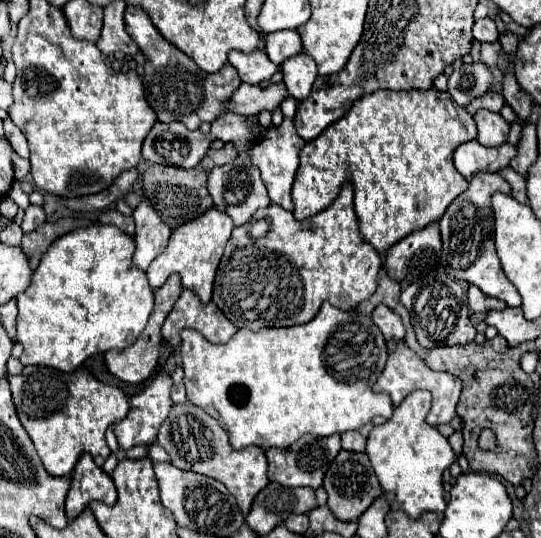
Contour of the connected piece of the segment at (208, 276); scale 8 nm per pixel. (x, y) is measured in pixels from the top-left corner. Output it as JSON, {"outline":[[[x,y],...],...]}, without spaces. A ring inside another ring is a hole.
{"outline":[[[212,208],[208,212],[204,212],[200,218],[178,226],[172,236],[168,246],[164,248],[164,252],[148,266],[146,274],[150,280],[152,288],[160,288],[166,278],[176,272],[180,274],[182,280],[182,288],[188,288],[192,292],[198,294],[198,298],[208,304],[212,298],[212,284],[214,284],[214,274],[216,274],[216,266],[220,264],[220,258],[224,254],[224,246],[230,240],[230,232],[232,232],[234,224],[228,218],[228,214]]]}

